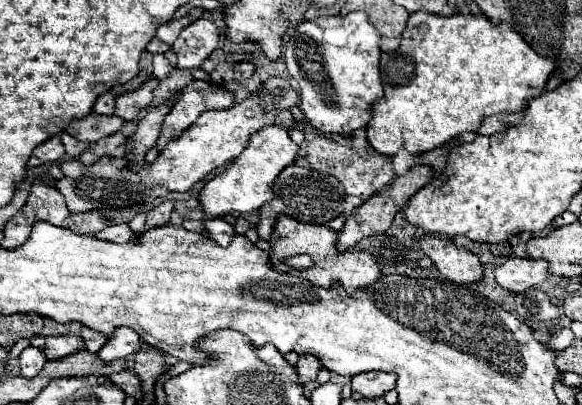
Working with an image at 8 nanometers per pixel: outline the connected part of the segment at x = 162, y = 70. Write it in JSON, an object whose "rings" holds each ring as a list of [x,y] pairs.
{"rings":[[[154,55],[154,77],[158,79],[166,79],[168,73],[170,73],[170,63],[164,55]]]}

